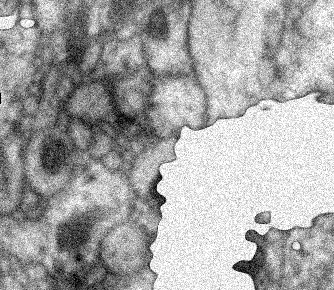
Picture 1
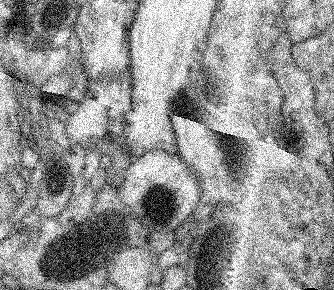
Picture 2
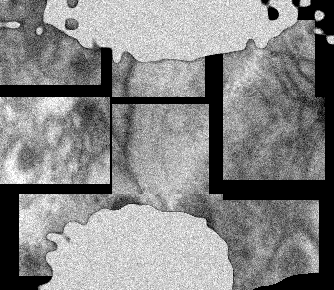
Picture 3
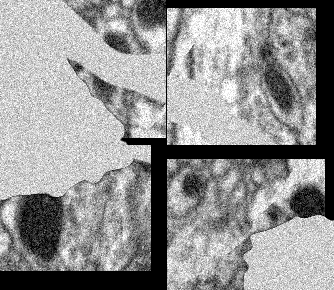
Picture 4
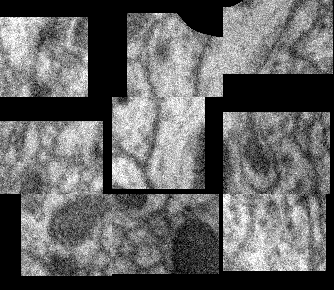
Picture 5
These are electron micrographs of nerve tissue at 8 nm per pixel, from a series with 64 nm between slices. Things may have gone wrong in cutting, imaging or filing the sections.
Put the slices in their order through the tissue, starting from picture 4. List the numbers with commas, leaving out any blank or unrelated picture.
4, 3, 1, 5, 2

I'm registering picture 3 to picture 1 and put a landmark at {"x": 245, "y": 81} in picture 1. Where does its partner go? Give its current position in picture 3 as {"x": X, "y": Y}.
{"x": 181, "y": 87}

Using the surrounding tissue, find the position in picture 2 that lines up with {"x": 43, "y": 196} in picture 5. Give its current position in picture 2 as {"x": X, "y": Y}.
{"x": 40, "y": 231}

